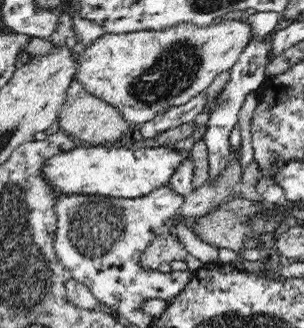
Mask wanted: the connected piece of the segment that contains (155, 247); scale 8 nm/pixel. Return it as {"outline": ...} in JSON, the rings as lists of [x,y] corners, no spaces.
{"outline":[[[164,227],[158,233],[156,239],[153,239],[147,249],[143,250],[139,260],[139,265],[143,269],[155,269],[161,263],[169,263],[169,261],[179,261],[179,259],[187,259],[187,250],[185,247],[172,237],[169,227]]]}

